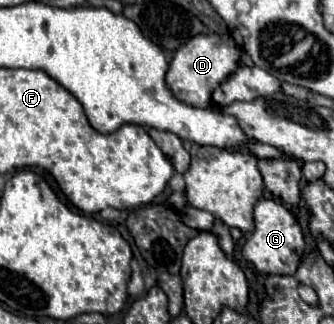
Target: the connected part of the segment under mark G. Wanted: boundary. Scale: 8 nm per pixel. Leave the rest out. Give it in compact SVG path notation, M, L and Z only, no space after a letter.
M260 199L254 205L254 223L256 229L242 245L244 259L250 261L260 273L266 275L294 275L300 265L302 253L306 249L302 227L294 219L294 215L274 199Z

